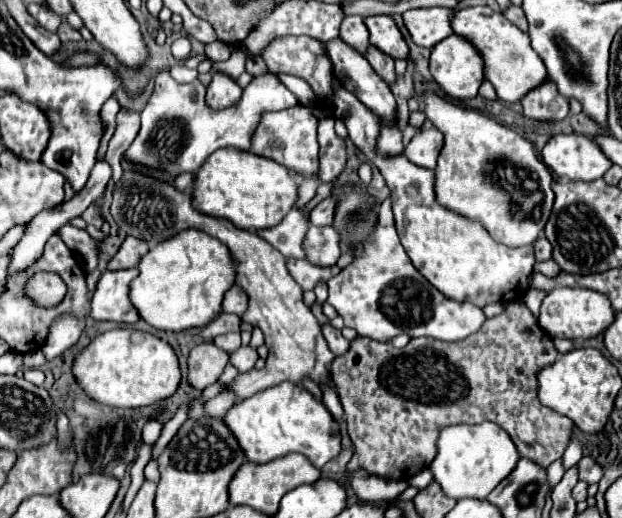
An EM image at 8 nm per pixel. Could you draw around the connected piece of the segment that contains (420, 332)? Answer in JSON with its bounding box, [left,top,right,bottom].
[328,199,487,341]

